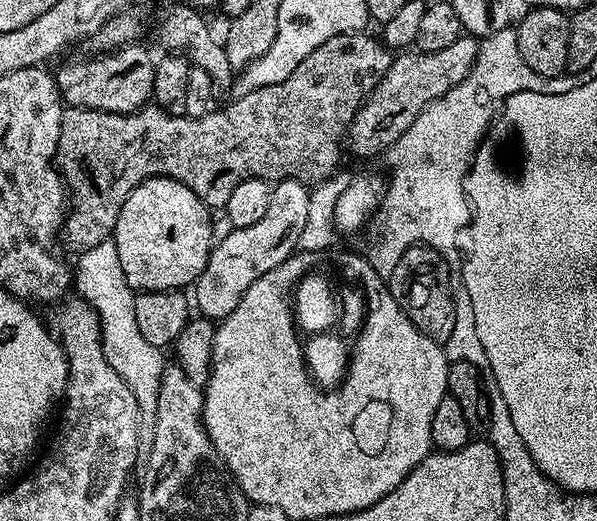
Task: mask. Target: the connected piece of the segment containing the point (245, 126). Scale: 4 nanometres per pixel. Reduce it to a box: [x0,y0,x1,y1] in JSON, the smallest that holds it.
[55,31,393,253]

